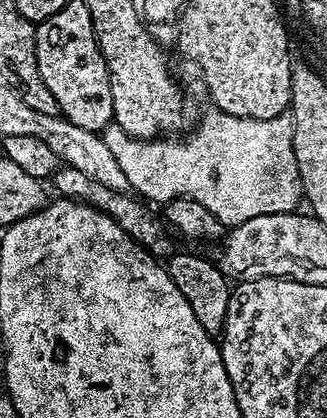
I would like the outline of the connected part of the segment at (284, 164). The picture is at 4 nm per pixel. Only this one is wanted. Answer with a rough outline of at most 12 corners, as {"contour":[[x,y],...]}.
{"contour":[[210,109],[186,139],[100,132],[153,205],[226,228],[296,211],[293,116]]}

